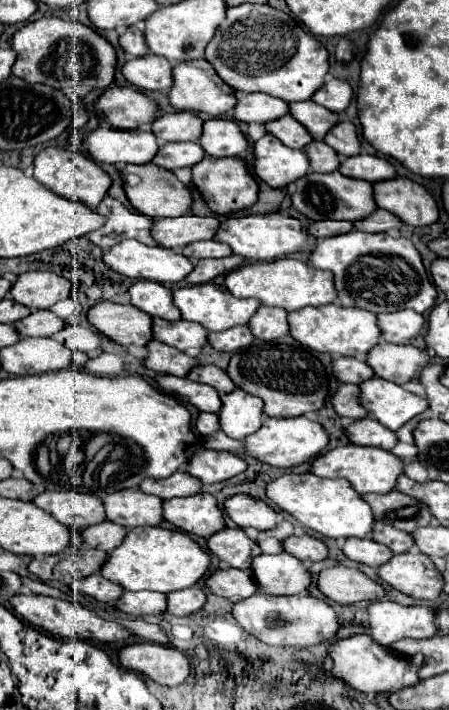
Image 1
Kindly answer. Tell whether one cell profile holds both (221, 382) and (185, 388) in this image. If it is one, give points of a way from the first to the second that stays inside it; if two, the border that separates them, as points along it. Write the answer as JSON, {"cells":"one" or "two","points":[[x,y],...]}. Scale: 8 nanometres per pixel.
{"cells":"two","points":[[187,377],[191,379],[191,381],[196,381],[197,383],[204,383],[210,385],[211,387],[214,387],[221,396]]}

